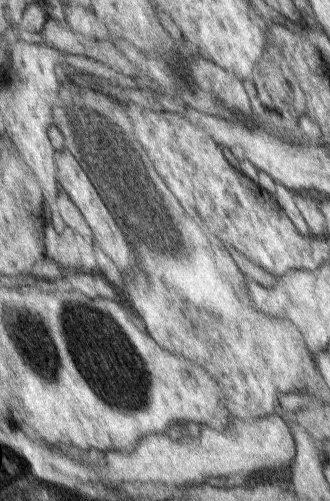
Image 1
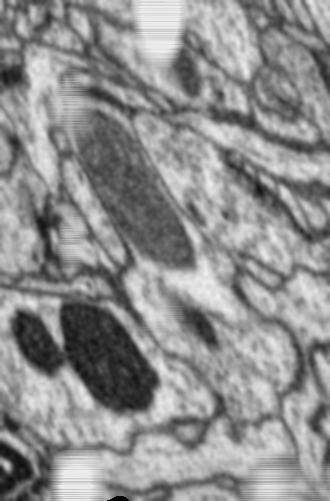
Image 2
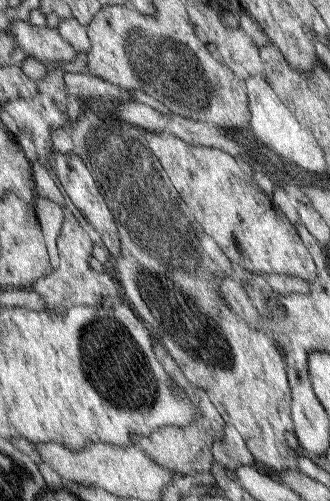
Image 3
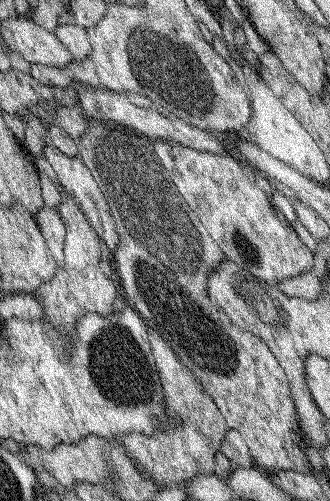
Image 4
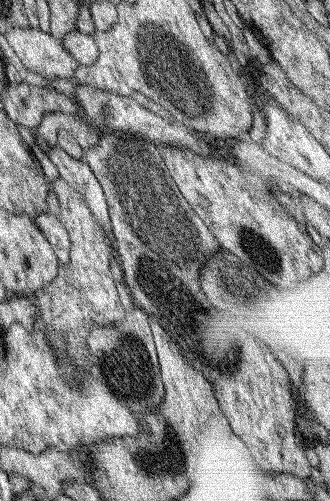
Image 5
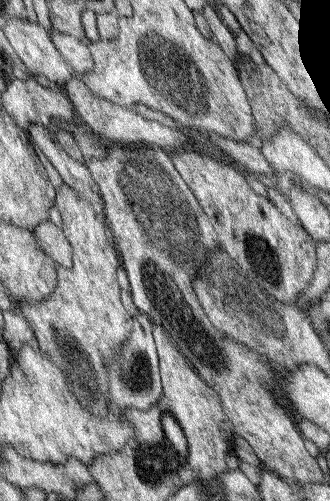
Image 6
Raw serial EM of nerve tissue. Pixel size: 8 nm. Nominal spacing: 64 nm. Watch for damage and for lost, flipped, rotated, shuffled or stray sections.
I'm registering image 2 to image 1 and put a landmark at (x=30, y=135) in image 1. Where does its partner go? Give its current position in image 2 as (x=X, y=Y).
(x=34, y=137)

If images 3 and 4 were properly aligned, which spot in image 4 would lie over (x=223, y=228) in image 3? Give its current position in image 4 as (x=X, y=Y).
(x=223, y=228)

